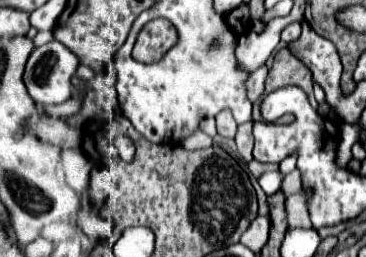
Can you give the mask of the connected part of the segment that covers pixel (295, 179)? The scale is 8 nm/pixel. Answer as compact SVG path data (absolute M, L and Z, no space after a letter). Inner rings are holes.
M295 169L290 174L286 175L280 187L280 190L286 195L286 197L297 193L301 189L301 174L298 169Z

